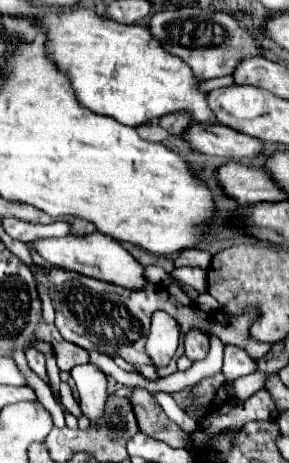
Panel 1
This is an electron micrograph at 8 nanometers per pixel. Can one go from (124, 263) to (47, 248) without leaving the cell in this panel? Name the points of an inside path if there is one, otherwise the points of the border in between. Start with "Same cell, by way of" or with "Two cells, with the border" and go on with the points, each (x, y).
Same cell, by way of (57, 248)

